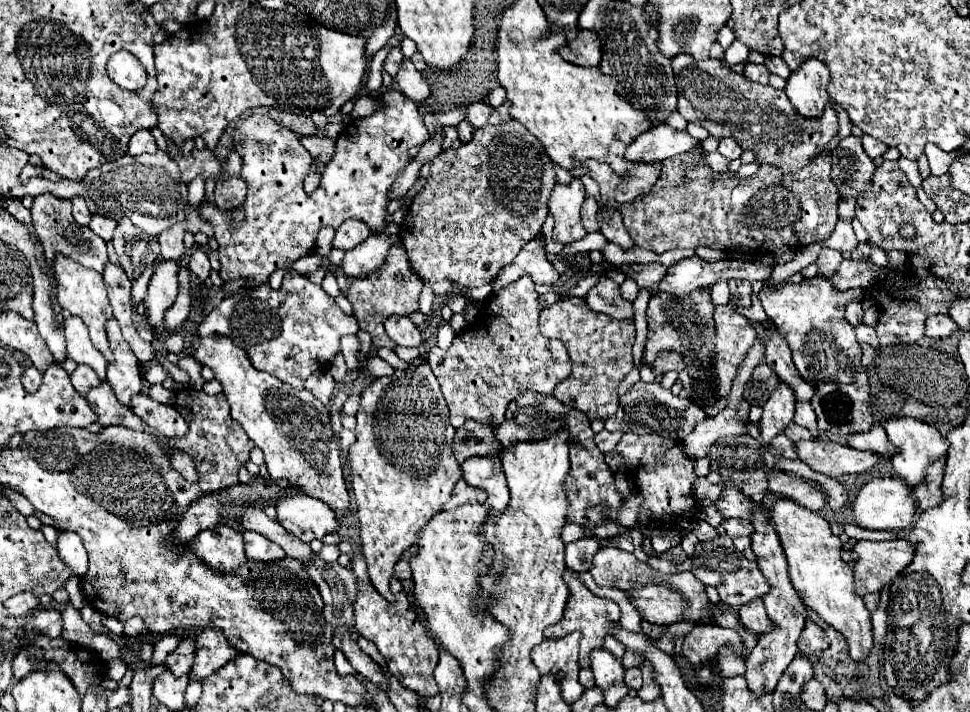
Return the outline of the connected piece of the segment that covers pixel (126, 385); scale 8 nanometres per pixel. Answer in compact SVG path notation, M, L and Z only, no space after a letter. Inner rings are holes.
M116 319L108 321L108 341L112 345L116 363L108 365L108 383L114 389L114 395L118 397L120 403L130 407L130 397L142 393L144 389L144 379L142 379L142 369L138 365L138 359L122 339L120 327Z

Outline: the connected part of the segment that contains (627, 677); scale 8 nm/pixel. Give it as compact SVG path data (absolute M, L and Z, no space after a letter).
M632 667L632 669L626 669L624 671L624 683L630 687L630 689L640 689L642 687L642 675L640 675L640 669L638 667Z

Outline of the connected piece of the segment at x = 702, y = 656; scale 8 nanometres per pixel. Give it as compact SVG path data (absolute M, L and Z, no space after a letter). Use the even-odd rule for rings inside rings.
M694 625L694 629L686 635L682 655L692 665L698 665L714 659L722 645L732 645L738 655L742 655L742 639L736 631L722 629L718 625Z

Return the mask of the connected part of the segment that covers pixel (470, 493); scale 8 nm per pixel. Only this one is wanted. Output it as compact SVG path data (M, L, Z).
M460 479L456 485L454 485L454 489L452 489L452 503L454 503L454 507L458 507L458 505L462 505L462 503L468 503L468 501L478 501L478 503L486 503L486 491L482 491L482 489L478 489L478 487L470 487L470 485L466 485L466 481L464 479Z

